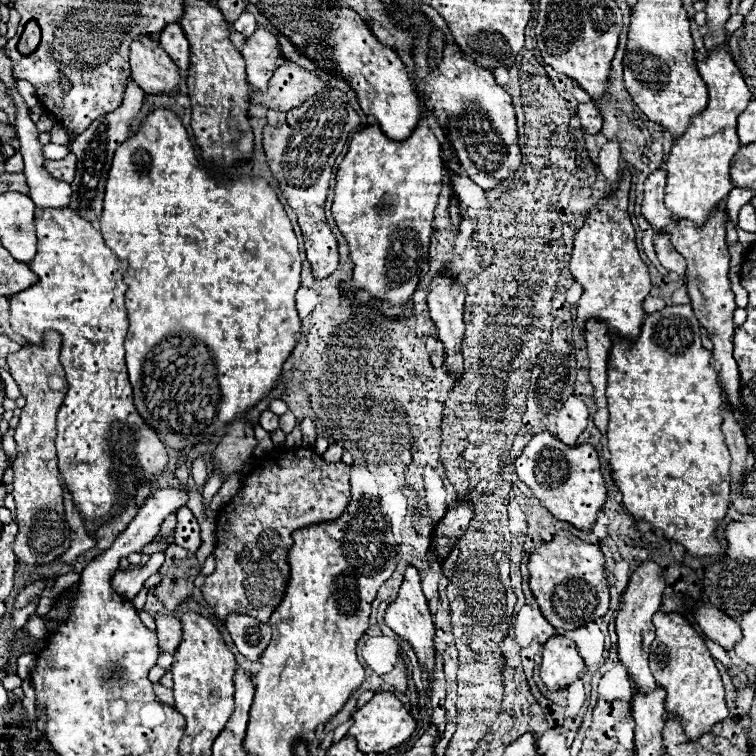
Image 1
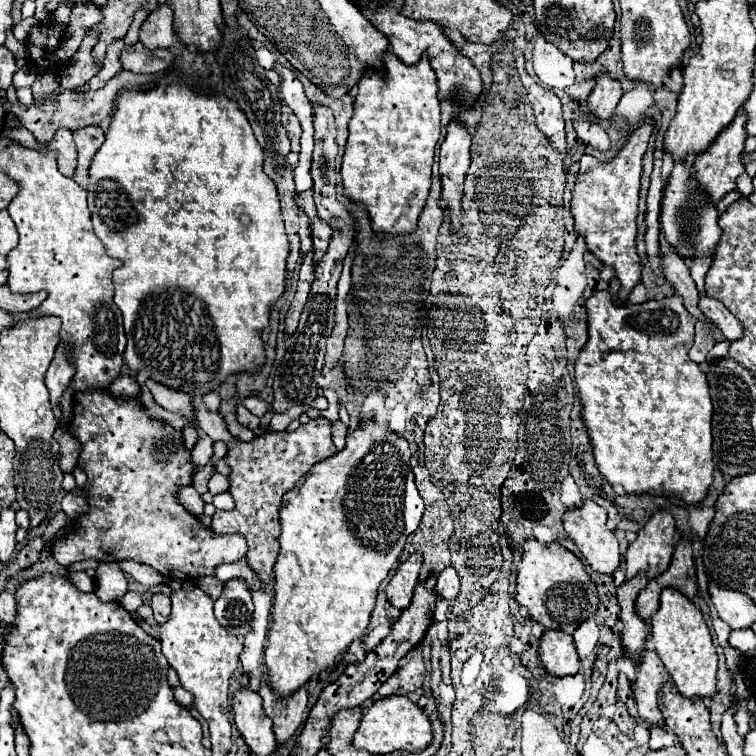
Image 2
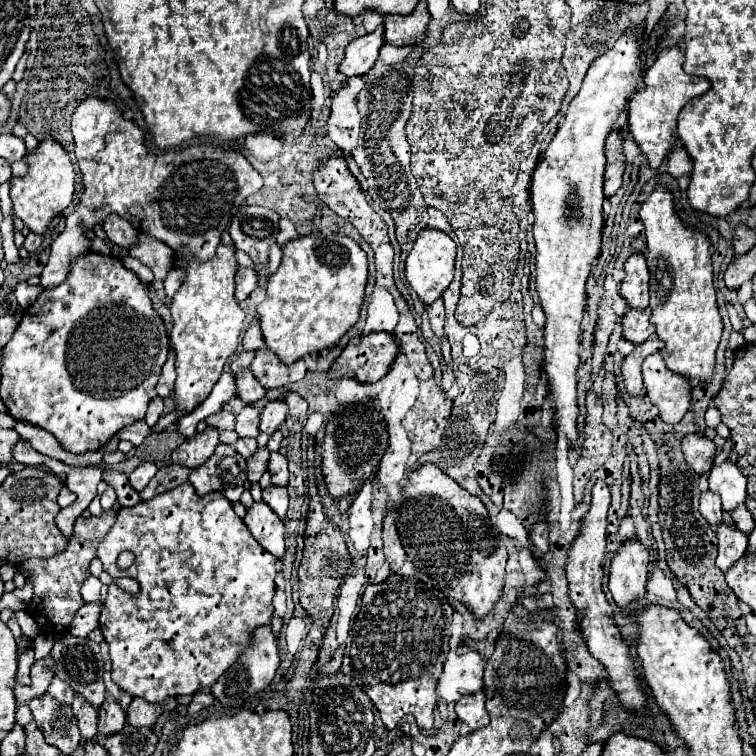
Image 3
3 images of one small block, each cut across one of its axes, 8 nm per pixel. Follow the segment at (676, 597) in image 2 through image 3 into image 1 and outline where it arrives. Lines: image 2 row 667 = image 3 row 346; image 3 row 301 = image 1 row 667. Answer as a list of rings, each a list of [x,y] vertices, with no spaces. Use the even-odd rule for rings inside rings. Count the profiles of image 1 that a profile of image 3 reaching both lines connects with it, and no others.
[[[656,612],[652,622],[656,626],[656,640],[650,646],[648,662],[656,684],[666,690],[666,712],[678,716],[688,740],[698,740],[728,716],[718,668],[714,666],[714,658],[704,646],[702,636],[694,632],[684,616],[676,612]]]

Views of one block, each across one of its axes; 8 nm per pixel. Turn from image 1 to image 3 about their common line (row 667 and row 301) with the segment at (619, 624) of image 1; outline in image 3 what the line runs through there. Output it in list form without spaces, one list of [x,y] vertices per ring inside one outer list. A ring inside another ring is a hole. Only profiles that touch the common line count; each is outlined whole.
[[[632,254],[624,264],[626,278],[620,284],[620,294],[630,308],[648,308],[648,266],[642,254]]]

